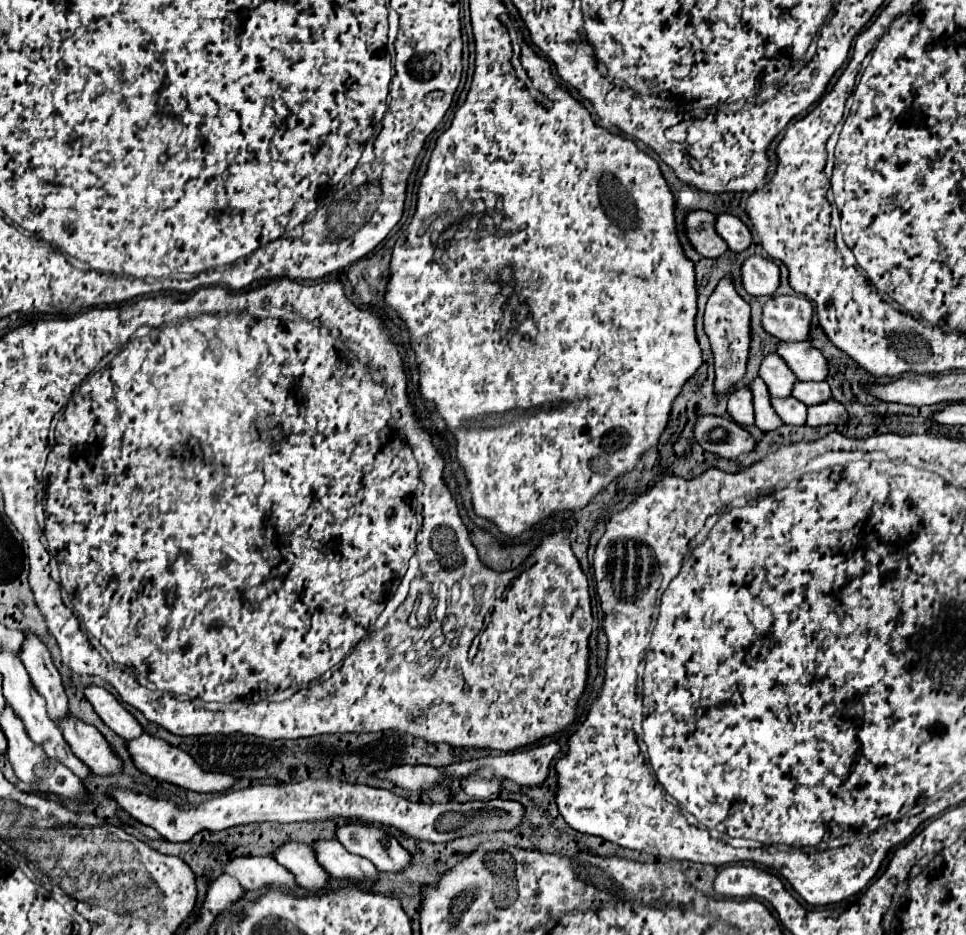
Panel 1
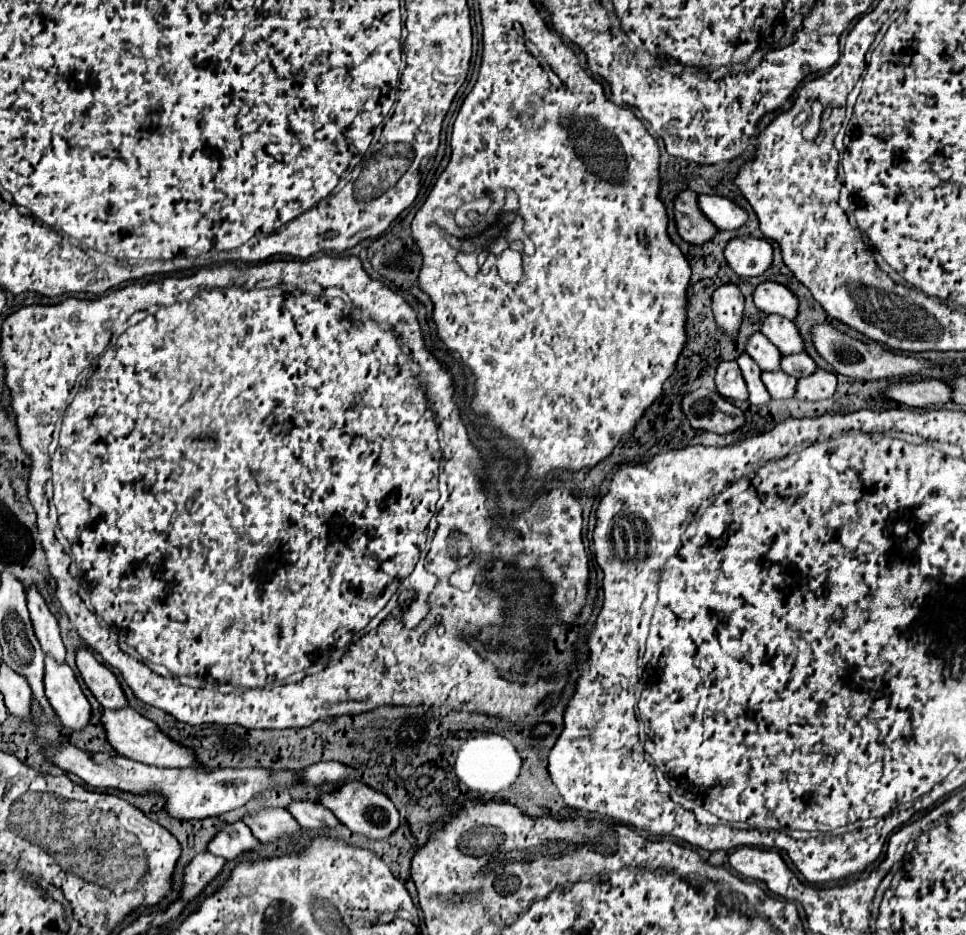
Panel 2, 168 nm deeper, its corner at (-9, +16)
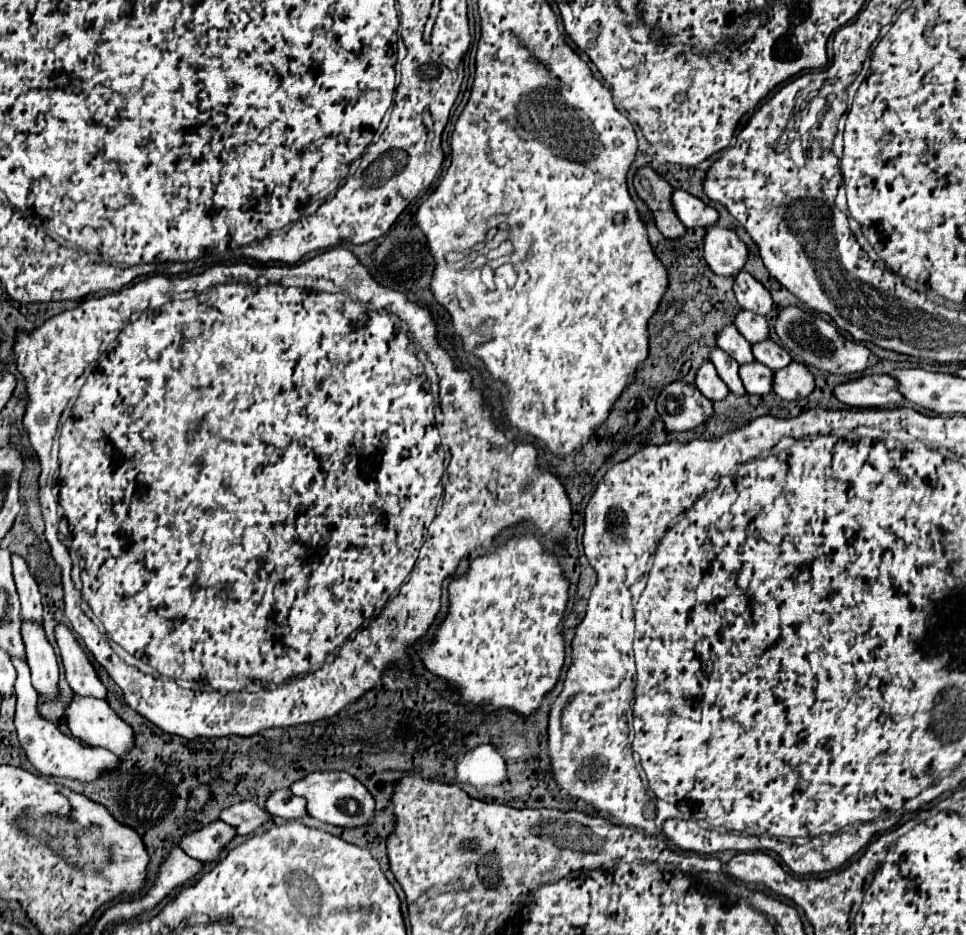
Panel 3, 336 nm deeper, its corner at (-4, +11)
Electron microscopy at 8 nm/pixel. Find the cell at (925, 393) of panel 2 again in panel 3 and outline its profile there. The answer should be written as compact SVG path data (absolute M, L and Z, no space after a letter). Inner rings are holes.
M863 375L833 387L833 397L849 407L887 407L903 403L889 375Z

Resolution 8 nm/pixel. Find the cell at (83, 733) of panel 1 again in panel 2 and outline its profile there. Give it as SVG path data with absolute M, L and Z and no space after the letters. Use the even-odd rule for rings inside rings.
M46 658L44 688L54 712L66 728L80 732L88 726L92 708L68 664L56 664L56 660Z

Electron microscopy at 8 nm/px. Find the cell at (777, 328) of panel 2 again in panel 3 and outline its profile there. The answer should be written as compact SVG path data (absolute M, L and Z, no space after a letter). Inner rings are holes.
M741 309L737 315L735 315L735 327L739 329L739 333L751 343L751 341L763 341L763 339L769 339L769 327L767 327L767 321L763 315L757 315L757 313L751 313L751 311L745 311Z

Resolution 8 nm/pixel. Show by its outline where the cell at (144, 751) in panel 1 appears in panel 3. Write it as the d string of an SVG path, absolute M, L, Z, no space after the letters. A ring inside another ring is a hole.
M73 695L73 701L65 709L65 723L67 723L73 737L81 739L83 743L87 743L91 747L109 749L115 755L123 755L123 751L131 749L131 745L135 743L131 727L121 717L117 717L117 713L107 705L105 699Z

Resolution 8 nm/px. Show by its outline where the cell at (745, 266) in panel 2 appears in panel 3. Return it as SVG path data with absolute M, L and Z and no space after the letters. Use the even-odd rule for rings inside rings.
M715 223L705 227L703 257L713 273L735 277L747 261L747 247L735 231Z

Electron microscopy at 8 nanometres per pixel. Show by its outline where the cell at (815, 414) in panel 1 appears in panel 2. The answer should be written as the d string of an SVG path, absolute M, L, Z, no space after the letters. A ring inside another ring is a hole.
M818 368L812 376L808 376L808 378L804 378L804 380L798 380L796 398L798 398L798 400L806 400L806 402L828 400L828 398L834 396L836 386L838 386L836 374Z

